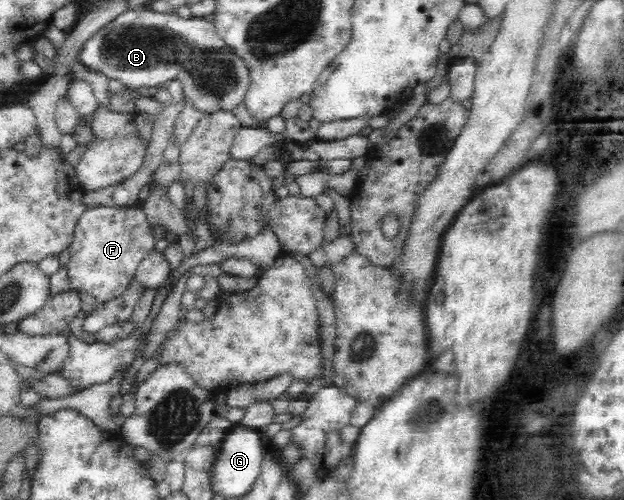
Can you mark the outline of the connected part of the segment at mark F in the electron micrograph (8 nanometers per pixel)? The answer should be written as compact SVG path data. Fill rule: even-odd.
M139 205L124 208L98 206L86 210L75 226L70 258L66 264L72 289L105 302L124 294L135 278L139 262L155 250L156 238L152 227Z

